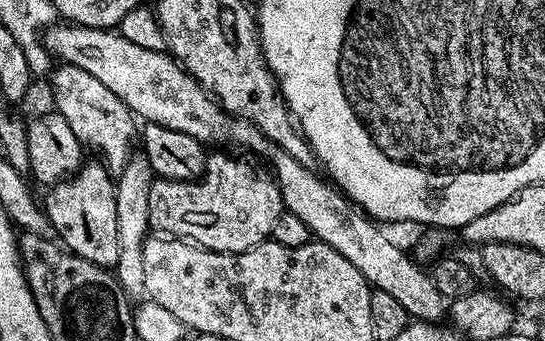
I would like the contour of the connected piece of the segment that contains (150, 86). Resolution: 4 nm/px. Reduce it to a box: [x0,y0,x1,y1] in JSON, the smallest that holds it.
[43,25,447,323]

